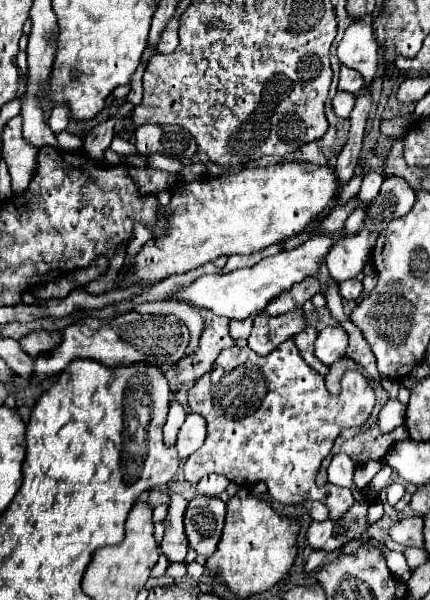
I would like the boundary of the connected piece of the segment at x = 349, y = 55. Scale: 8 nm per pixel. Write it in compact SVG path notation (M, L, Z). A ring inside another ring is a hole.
M371 18L353 20L337 46L337 58L343 66L353 68L363 76L363 88L353 94L359 98L375 80L379 70L379 44L375 44Z

